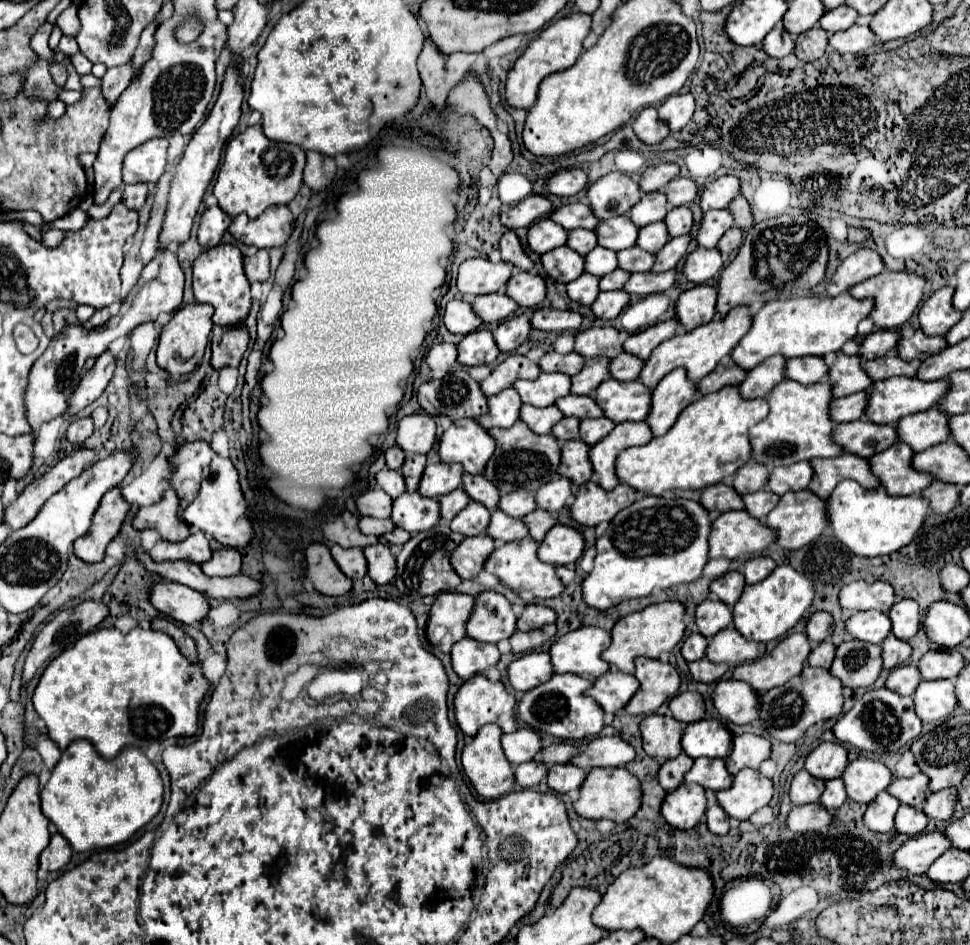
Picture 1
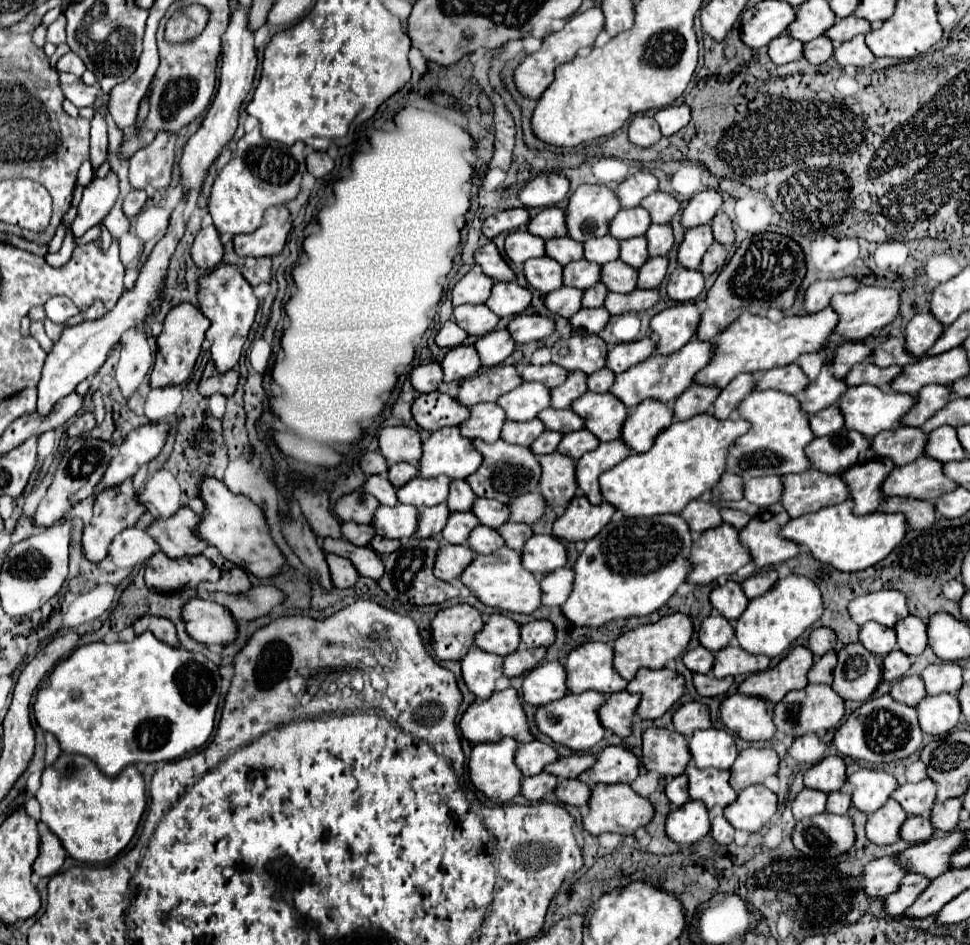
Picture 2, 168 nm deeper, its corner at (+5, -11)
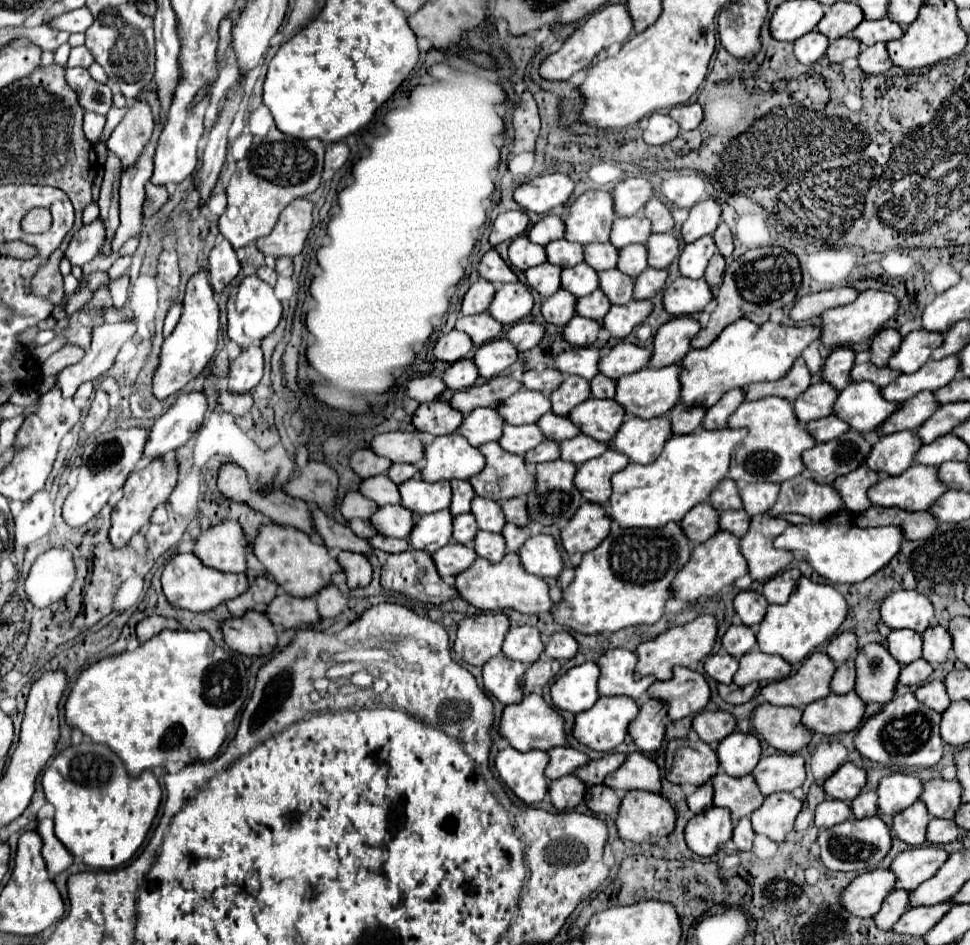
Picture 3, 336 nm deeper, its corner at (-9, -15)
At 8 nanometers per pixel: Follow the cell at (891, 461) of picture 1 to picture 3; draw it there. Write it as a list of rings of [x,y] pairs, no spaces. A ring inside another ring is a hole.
[[[860,465],[856,471],[836,479],[834,487],[842,495],[846,509],[850,509],[852,513],[864,513],[870,507],[868,489],[876,485],[878,479],[880,475],[876,471],[868,469],[866,465]]]

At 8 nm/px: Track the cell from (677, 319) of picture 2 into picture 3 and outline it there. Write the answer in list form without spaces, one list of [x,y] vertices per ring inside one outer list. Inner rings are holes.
[[[674,317],[664,323],[654,337],[654,355],[650,367],[668,367],[680,363],[690,349],[690,341],[698,335],[700,323],[692,317]]]

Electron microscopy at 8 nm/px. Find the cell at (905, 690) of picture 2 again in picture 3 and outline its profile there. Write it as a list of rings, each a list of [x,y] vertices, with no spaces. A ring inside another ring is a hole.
[[[942,681],[924,683],[914,691],[914,695],[916,695],[916,699],[920,699],[920,703],[924,703],[926,707],[930,707],[938,713],[944,713],[946,707],[950,705],[950,699],[948,699],[948,693],[946,693]]]

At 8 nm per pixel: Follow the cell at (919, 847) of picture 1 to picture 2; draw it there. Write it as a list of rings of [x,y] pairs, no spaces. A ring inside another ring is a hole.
[[[882,857],[882,859],[872,859],[866,863],[862,871],[862,881],[860,889],[868,897],[886,897],[894,887],[898,887],[902,879],[902,871],[894,867],[894,857]]]

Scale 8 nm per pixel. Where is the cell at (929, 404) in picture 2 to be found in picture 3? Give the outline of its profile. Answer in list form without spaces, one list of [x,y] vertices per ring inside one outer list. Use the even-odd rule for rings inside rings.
[[[922,391],[920,395],[908,399],[906,403],[902,403],[900,411],[896,411],[878,431],[880,435],[888,435],[888,433],[896,433],[896,431],[916,431],[926,419],[930,419],[936,411],[940,409],[940,403],[936,401],[932,391]]]

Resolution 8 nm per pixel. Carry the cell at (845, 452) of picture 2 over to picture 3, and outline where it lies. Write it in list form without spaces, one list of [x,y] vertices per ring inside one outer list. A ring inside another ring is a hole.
[[[850,429],[834,441],[816,443],[812,449],[804,451],[804,463],[818,483],[834,483],[836,477],[860,467],[870,449],[870,441]]]

